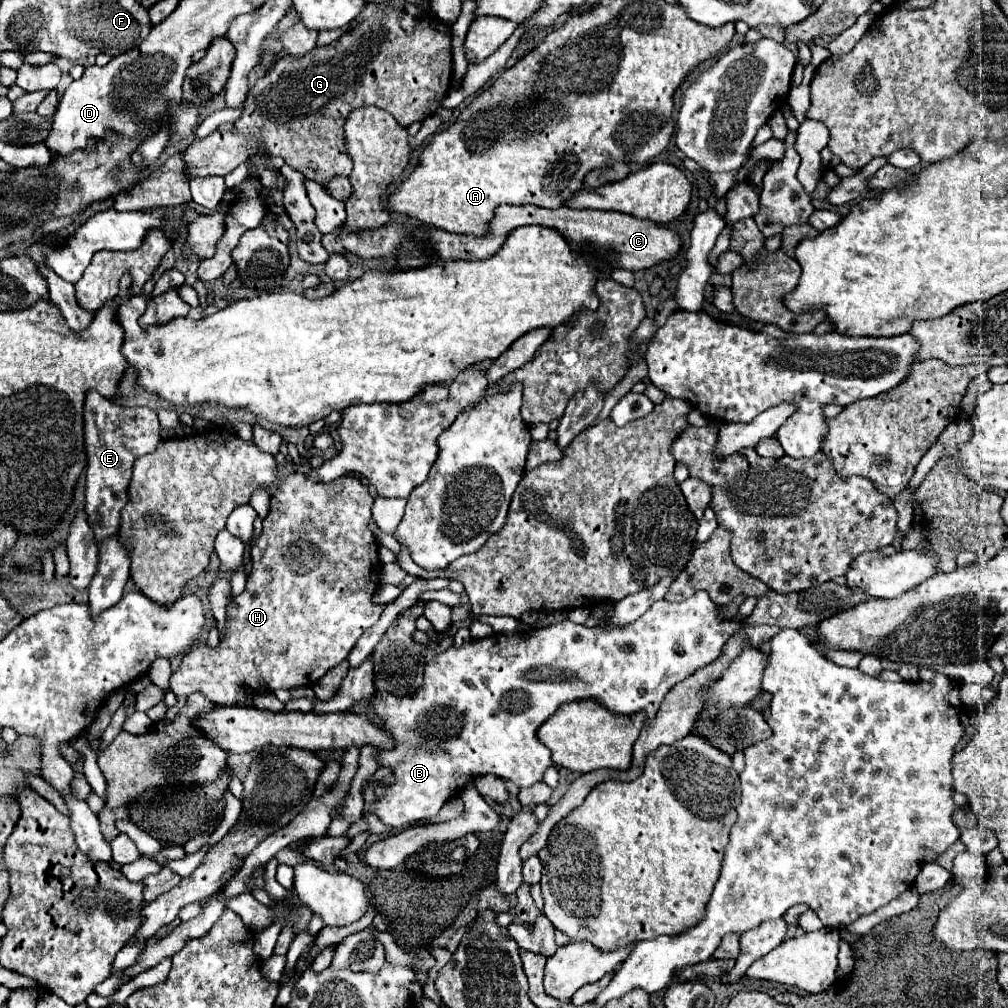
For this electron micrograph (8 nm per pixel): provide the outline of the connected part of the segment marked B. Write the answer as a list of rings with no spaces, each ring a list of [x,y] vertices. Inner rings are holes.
[[[697,591],[681,603],[661,599],[653,603],[641,619],[625,627],[585,627],[565,619],[535,631],[513,635],[495,633],[487,639],[475,639],[459,649],[451,647],[443,653],[435,653],[437,643],[433,641],[425,645],[425,683],[417,695],[403,699],[383,693],[373,695],[369,713],[375,713],[381,719],[381,727],[395,739],[395,749],[379,751],[379,765],[393,769],[395,783],[385,789],[385,795],[373,803],[371,811],[389,827],[433,817],[445,801],[455,797],[481,773],[497,773],[497,777],[517,787],[531,787],[543,779],[545,769],[551,765],[551,753],[539,743],[537,729],[563,703],[593,699],[615,713],[631,715],[635,711],[645,711],[647,717],[653,719],[667,691],[697,669],[715,661],[725,641],[735,635],[739,627],[739,623],[719,615],[719,609],[705,591]]]

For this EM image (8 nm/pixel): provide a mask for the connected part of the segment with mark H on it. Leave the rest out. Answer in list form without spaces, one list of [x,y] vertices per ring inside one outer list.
[[[291,473],[291,475],[287,475],[283,485],[271,495],[271,511],[263,519],[263,533],[257,539],[257,543],[253,543],[253,547],[251,547],[253,567],[251,567],[251,573],[247,577],[247,587],[245,587],[245,591],[241,595],[237,595],[233,599],[233,605],[227,607],[227,621],[225,621],[225,635],[223,635],[223,639],[219,641],[217,647],[209,647],[207,643],[201,641],[197,647],[193,647],[193,651],[187,651],[187,655],[183,655],[183,659],[181,659],[179,671],[175,671],[171,675],[171,691],[175,695],[203,693],[215,705],[227,705],[227,703],[233,705],[233,703],[237,703],[235,699],[237,699],[237,693],[241,689],[245,693],[259,695],[263,691],[309,687],[309,685],[315,685],[329,669],[333,669],[341,661],[345,661],[349,651],[357,643],[357,639],[365,633],[365,629],[369,629],[373,623],[377,623],[377,619],[381,617],[381,611],[383,611],[383,605],[375,605],[373,603],[373,595],[379,589],[379,571],[381,571],[383,563],[379,561],[375,535],[369,529],[371,507],[373,507],[373,497],[369,495],[367,487],[357,477],[341,477],[341,479],[335,479],[331,483],[317,483],[317,481],[307,479],[305,473]]]

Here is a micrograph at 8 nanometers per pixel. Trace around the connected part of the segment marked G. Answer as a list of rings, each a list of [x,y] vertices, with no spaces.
[[[381,7],[375,11],[375,15],[367,21],[363,21],[359,27],[355,27],[351,33],[345,33],[337,41],[309,51],[309,55],[303,57],[283,57],[273,65],[273,71],[267,71],[257,83],[251,87],[247,99],[245,99],[245,111],[241,119],[235,123],[237,131],[213,131],[205,139],[195,139],[187,145],[183,151],[185,161],[185,173],[189,177],[207,177],[207,175],[221,175],[225,177],[231,173],[237,165],[245,163],[251,155],[257,155],[257,141],[265,141],[265,147],[271,155],[279,155],[289,163],[291,167],[297,167],[301,173],[305,173],[307,179],[327,187],[331,179],[337,175],[349,175],[351,173],[351,159],[345,153],[343,145],[343,123],[347,115],[357,107],[375,105],[385,111],[389,111],[401,127],[409,127],[415,121],[423,121],[431,117],[439,105],[441,99],[451,89],[451,27],[443,25],[441,21],[433,17],[421,17],[419,25],[413,35],[407,35],[399,27],[399,19],[407,15],[403,9],[397,7]]]

